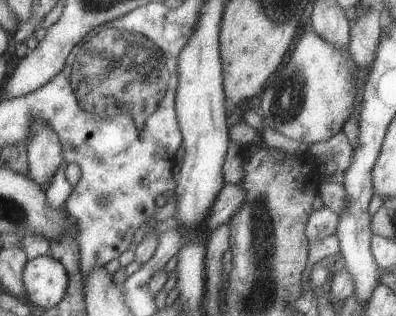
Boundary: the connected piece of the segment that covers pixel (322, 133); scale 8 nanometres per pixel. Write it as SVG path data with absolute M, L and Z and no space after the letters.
M303 28L287 64L262 91L259 114L264 124L288 139L307 144L331 138L341 131L354 108L353 70L357 70L357 66L348 48L337 50L311 28Z

